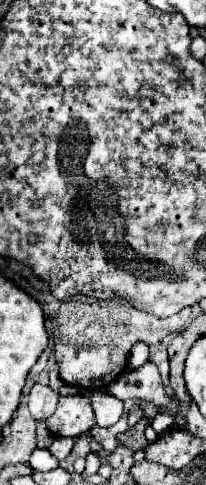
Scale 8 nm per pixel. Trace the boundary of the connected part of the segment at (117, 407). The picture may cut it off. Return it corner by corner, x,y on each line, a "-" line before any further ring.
84,391
84,395
88,395
92,399
96,423
100,427
110,427
120,419
120,415
124,411
124,401
118,401
116,397
110,397
102,391

